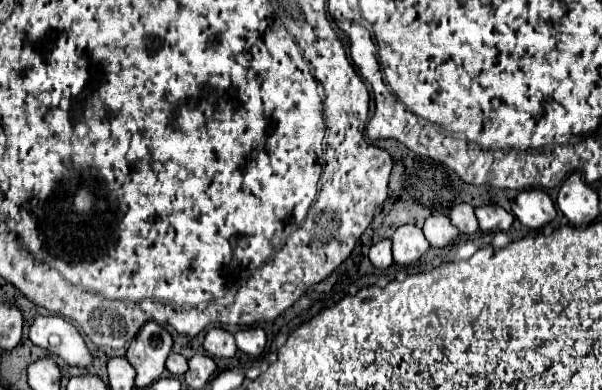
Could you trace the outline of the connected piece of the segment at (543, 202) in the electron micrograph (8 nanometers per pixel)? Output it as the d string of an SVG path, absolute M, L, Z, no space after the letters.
M523 190L513 202L513 214L527 228L541 228L549 224L555 216L555 204L543 190Z

